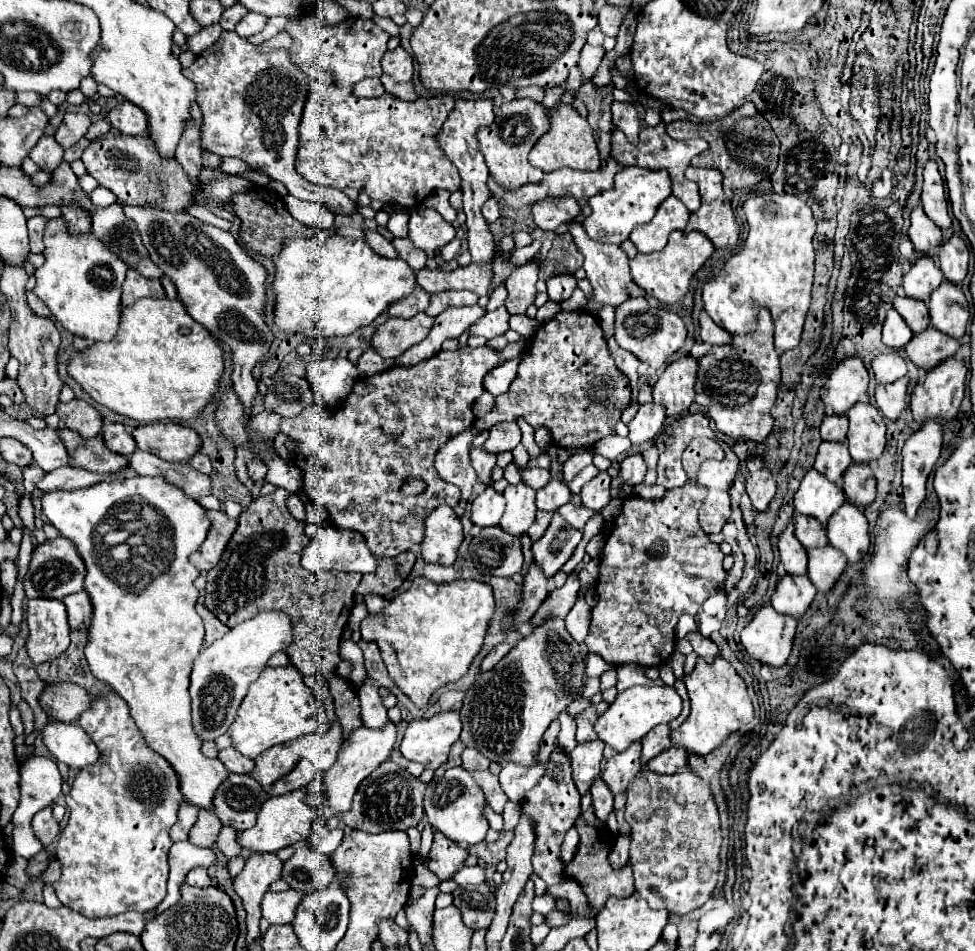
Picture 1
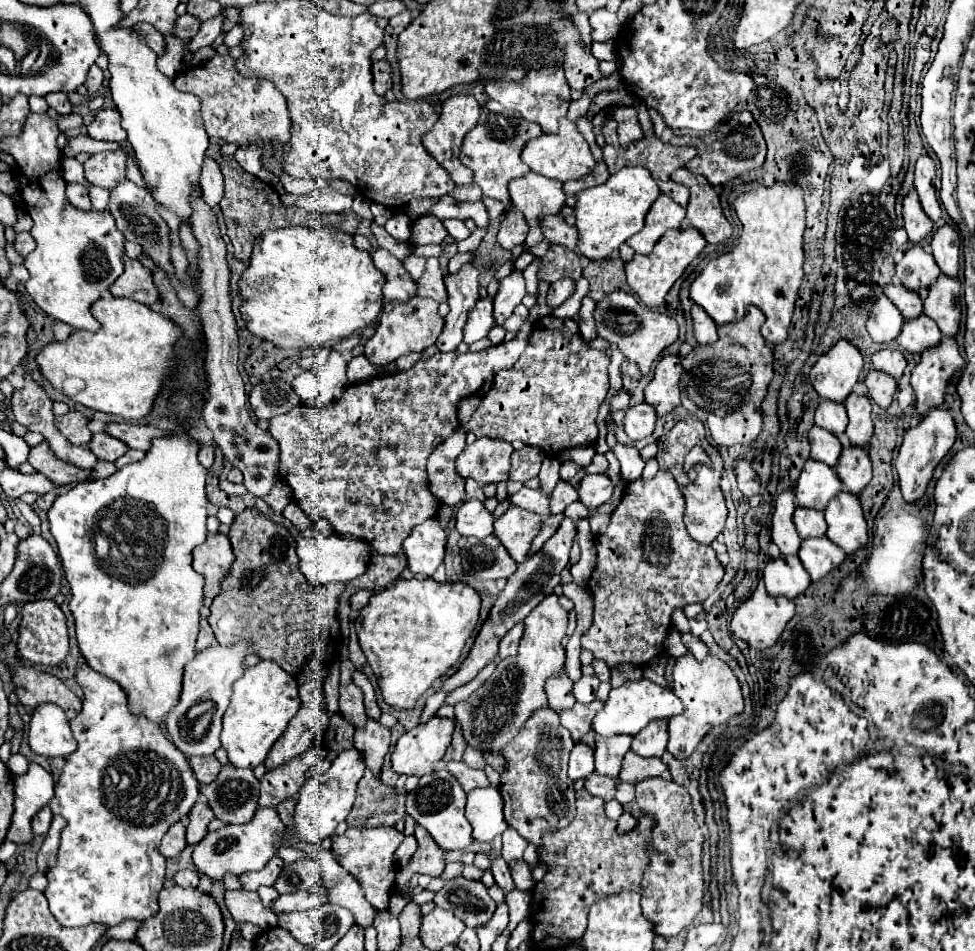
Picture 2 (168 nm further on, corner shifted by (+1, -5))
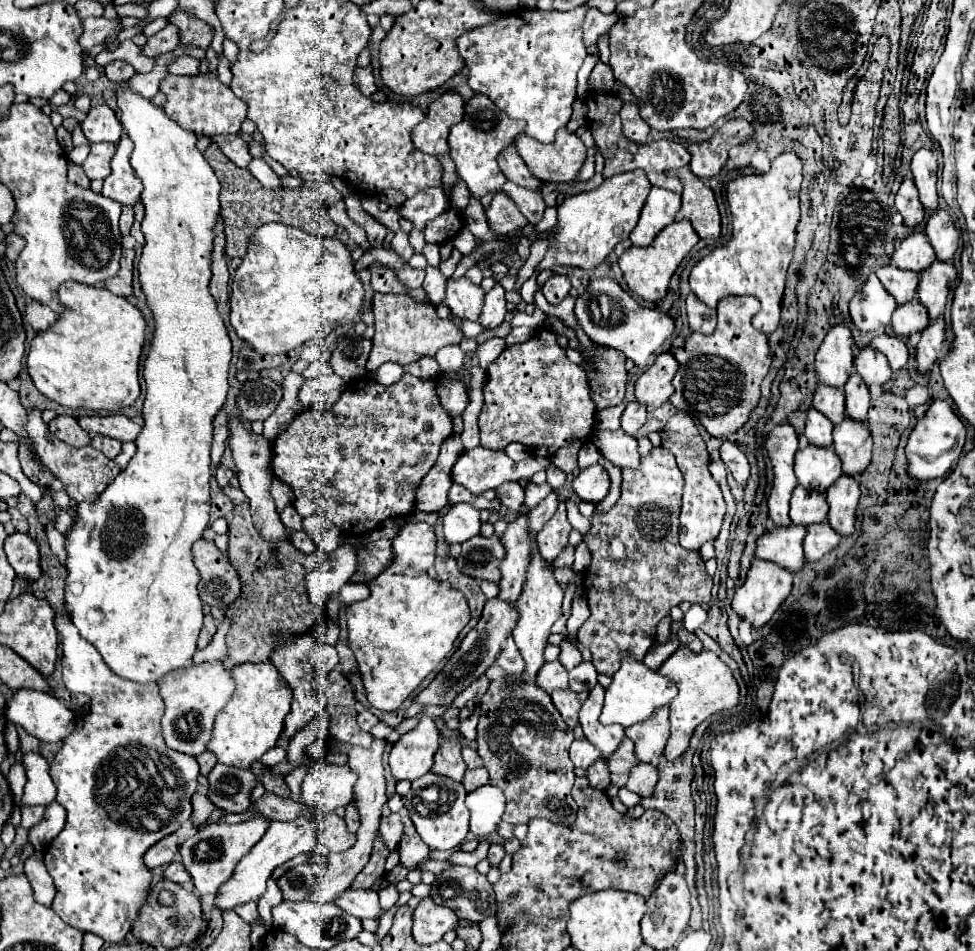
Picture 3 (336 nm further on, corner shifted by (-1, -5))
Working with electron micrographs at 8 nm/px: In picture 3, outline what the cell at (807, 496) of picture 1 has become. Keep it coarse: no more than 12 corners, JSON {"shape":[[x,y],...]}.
{"shape":[[807,446],[795,456],[805,490],[825,494],[841,478],[835,450]]}

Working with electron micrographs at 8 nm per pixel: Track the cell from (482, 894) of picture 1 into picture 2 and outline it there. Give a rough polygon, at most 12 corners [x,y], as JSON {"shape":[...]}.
{"shape":[[479,880],[447,882],[433,902],[469,928],[485,924],[495,902]]}

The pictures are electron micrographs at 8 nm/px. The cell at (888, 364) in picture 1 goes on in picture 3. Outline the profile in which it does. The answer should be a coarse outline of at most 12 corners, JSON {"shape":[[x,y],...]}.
{"shape":[[881,334],[871,346],[887,356],[893,372],[909,360],[903,338]]}

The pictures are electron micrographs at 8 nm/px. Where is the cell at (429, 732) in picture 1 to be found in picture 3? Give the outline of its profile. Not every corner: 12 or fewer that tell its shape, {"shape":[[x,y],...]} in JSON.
{"shape":[[427,716],[389,754],[397,780],[417,780],[433,766],[441,732]]}

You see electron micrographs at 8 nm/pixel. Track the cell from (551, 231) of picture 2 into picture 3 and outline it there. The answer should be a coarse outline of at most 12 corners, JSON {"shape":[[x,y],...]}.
{"shape":[[511,182],[503,186],[531,224],[541,222],[547,204],[541,194]]}

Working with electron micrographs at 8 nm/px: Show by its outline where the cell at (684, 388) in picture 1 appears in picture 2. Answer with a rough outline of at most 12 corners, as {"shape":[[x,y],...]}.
{"shape":[[663,356],[643,390],[659,416],[679,406],[679,356]]}

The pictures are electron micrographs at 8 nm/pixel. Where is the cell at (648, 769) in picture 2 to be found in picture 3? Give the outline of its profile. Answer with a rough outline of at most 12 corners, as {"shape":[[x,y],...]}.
{"shape":[[623,738],[619,750],[607,760],[611,782],[623,788],[639,760],[633,742]]}

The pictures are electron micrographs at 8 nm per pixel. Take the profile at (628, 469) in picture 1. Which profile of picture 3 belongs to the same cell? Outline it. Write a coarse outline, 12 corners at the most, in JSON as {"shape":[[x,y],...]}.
{"shape":[[595,430],[593,444],[619,468],[641,464],[637,440]]}

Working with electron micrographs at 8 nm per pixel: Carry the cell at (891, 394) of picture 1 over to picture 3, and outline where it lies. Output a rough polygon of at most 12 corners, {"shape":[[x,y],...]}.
{"shape":[[865,346],[855,372],[867,386],[885,386],[893,376],[887,358]]}

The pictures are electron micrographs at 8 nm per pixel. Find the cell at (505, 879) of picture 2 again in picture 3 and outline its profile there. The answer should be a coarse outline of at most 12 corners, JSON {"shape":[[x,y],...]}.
{"shape":[[491,844],[487,860],[499,868],[505,850],[499,844]]}

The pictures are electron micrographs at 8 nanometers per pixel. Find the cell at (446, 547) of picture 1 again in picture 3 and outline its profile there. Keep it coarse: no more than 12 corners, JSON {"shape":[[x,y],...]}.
{"shape":[[409,522],[399,562],[347,608],[369,702],[397,710],[469,624]]}

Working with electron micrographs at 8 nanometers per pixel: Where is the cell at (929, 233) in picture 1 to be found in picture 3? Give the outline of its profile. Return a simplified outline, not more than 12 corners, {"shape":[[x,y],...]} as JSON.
{"shape":[[911,174],[895,196],[895,206],[907,228],[923,222],[919,202]]}

